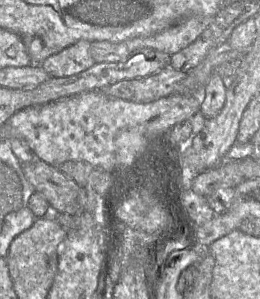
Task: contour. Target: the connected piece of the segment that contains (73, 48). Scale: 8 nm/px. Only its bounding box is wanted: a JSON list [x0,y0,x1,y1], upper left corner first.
[40,40,95,78]

